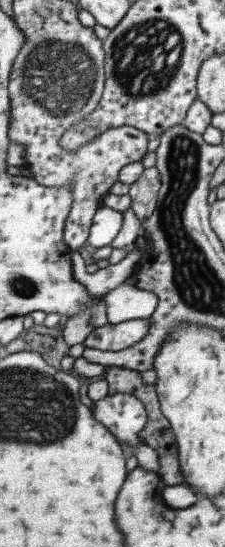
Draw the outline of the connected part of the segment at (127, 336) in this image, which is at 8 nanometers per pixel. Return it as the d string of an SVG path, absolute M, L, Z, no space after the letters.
M134 319L122 321L117 324L105 324L101 327L94 327L81 343L84 348L95 348L98 350L126 349L147 335L150 326L150 319Z

